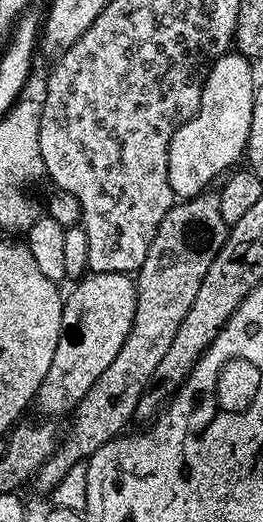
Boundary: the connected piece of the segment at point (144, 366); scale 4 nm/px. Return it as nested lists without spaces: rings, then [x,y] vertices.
[[[207,190],[198,196],[183,199],[175,203],[168,214],[164,214],[164,222],[160,222],[156,238],[152,238],[152,246],[148,246],[148,254],[136,273],[138,297],[132,330],[128,330],[128,338],[124,338],[120,354],[116,354],[108,370],[92,382],[92,390],[84,394],[74,409],[70,437],[67,440],[65,437],[46,459],[44,466],[40,466],[32,481],[33,487],[46,494],[53,493],[68,470],[89,461],[91,456],[106,447],[107,442],[123,435],[125,428],[122,427],[130,419],[135,419],[140,398],[151,387],[156,366],[160,366],[160,358],[168,354],[172,338],[176,338],[188,310],[192,310],[200,282],[204,282],[204,274],[208,274],[212,258],[220,254],[227,235],[228,226],[220,214],[217,191]]]

